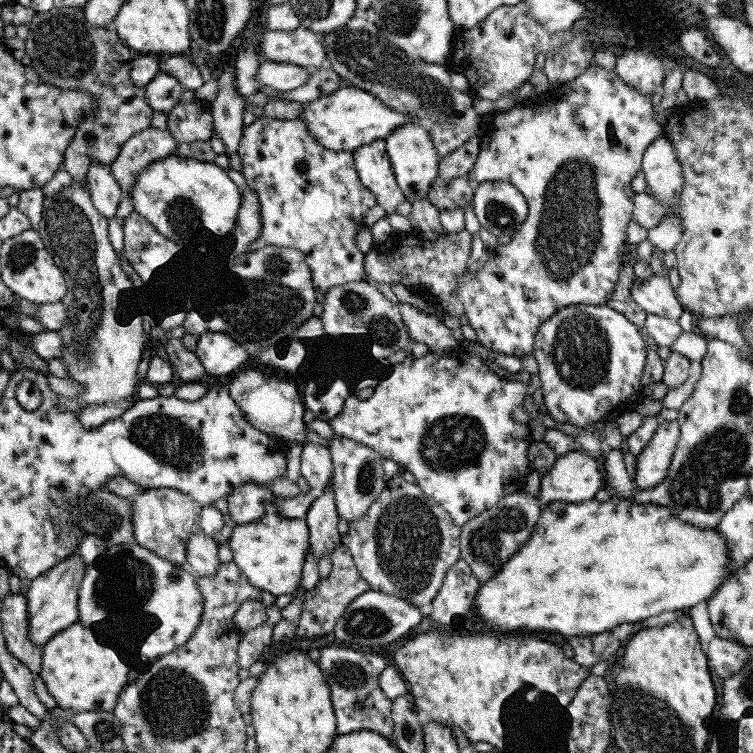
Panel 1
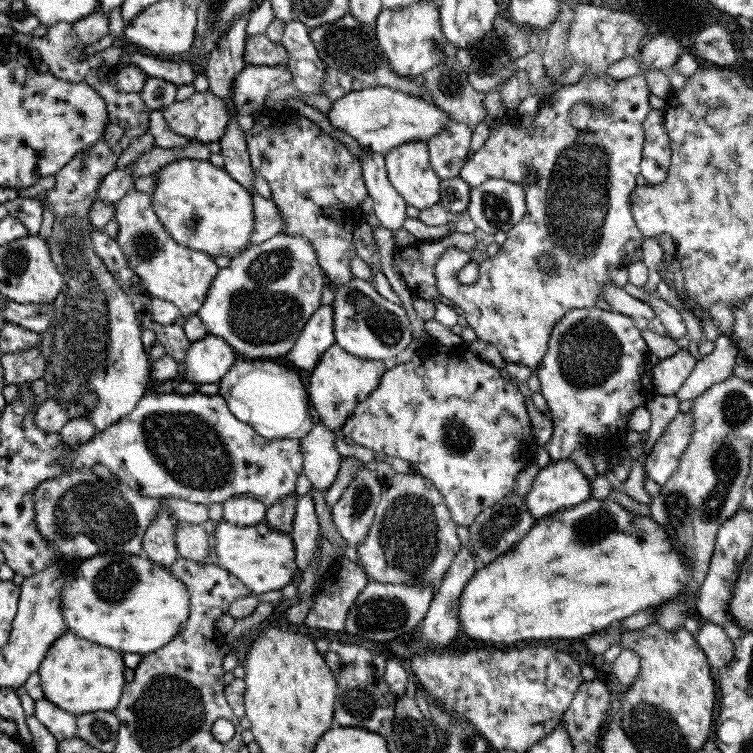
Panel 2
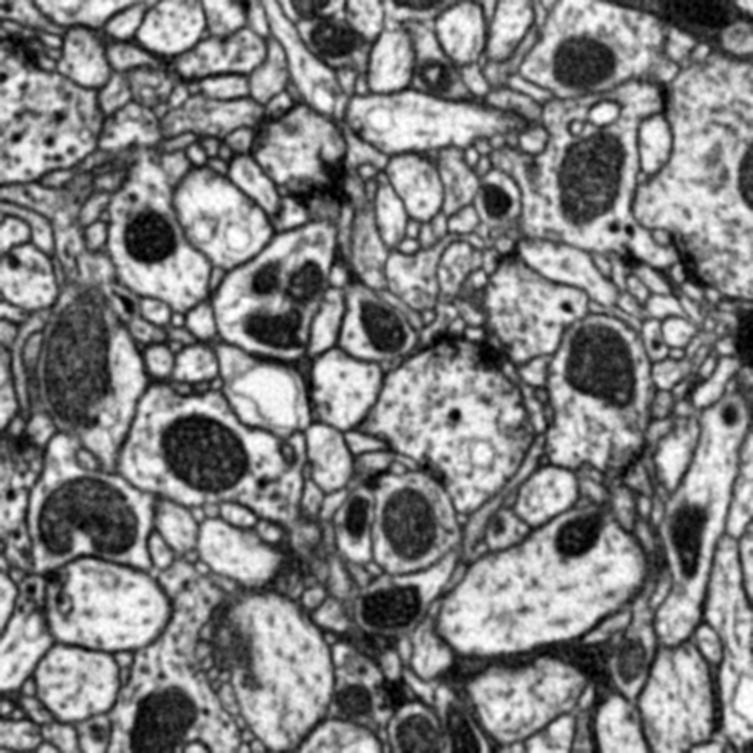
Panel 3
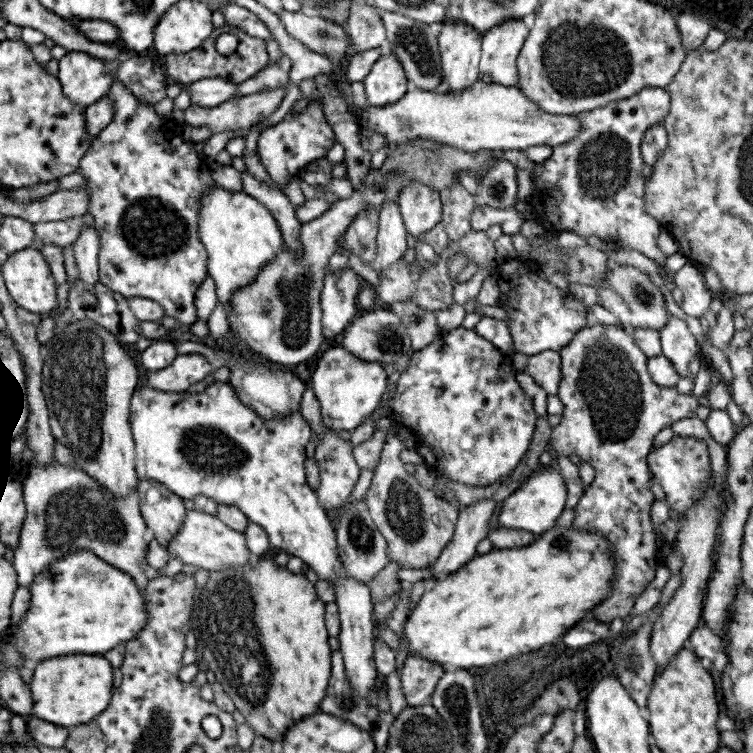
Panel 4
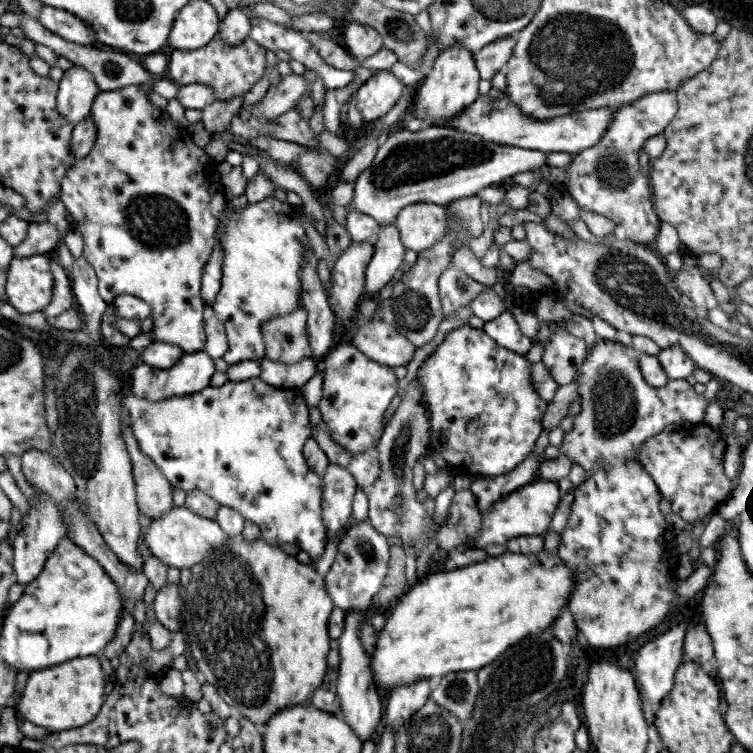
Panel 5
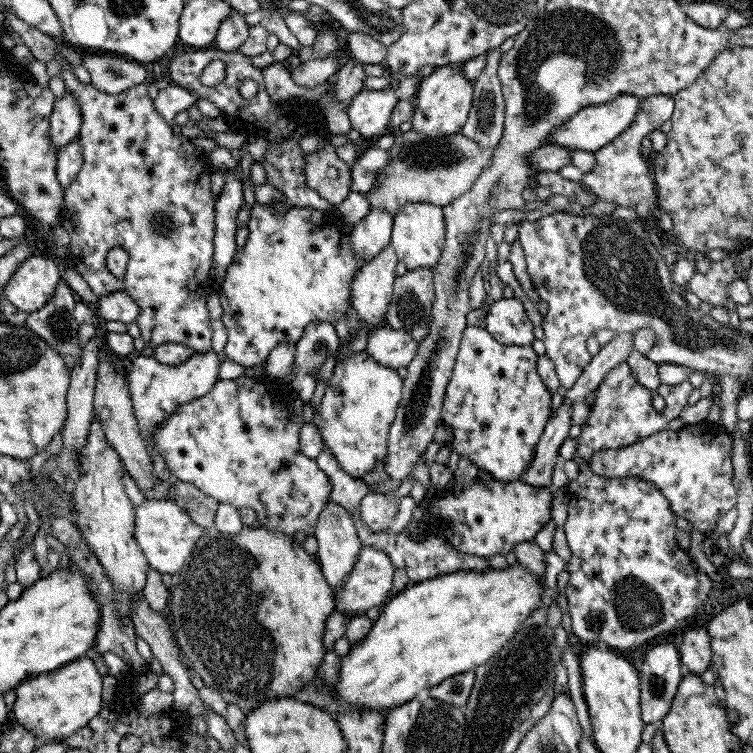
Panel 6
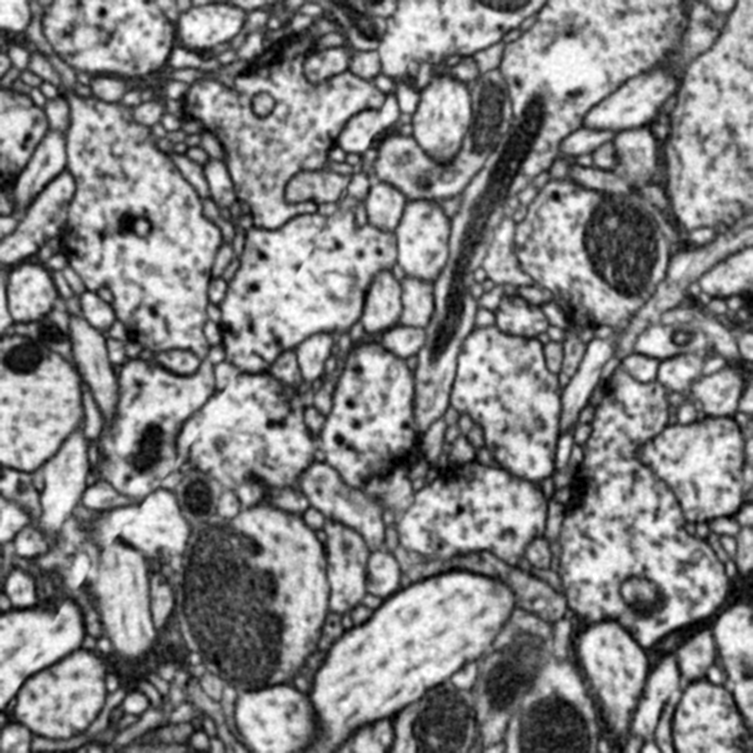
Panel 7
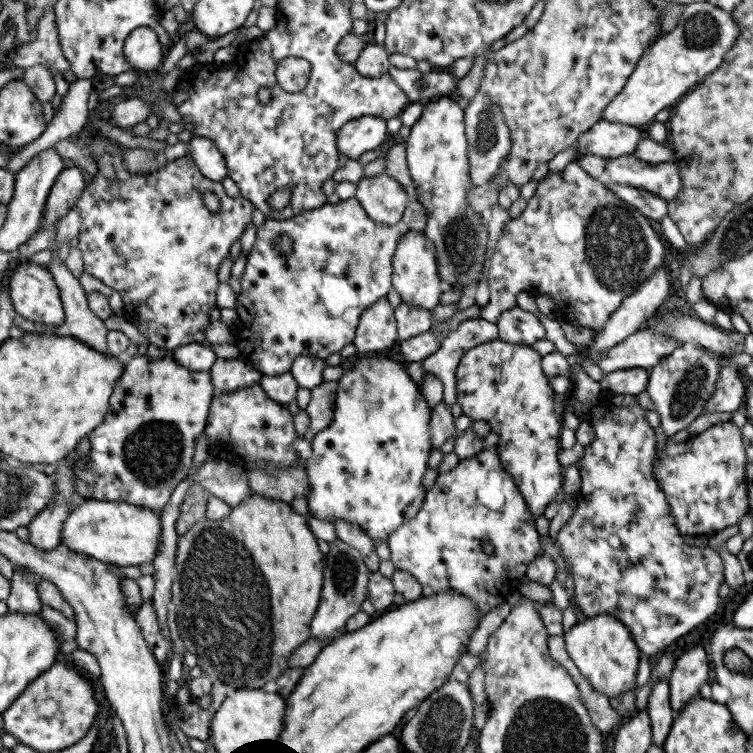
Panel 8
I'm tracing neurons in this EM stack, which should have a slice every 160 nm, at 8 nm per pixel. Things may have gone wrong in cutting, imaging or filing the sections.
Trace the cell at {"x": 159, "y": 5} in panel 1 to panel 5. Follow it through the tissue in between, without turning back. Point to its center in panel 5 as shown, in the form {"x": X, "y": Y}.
{"x": 194, "y": 26}

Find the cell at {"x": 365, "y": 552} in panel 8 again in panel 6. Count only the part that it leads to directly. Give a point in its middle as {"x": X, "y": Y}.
{"x": 378, "y": 511}

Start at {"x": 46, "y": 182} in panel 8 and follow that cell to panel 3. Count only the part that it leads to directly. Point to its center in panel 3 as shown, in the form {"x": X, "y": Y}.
{"x": 83, "y": 61}

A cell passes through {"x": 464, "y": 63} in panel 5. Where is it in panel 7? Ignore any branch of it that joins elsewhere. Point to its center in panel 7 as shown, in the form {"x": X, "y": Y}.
{"x": 439, "y": 122}

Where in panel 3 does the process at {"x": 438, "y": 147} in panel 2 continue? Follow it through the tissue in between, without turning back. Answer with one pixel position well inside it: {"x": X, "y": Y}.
{"x": 460, "y": 184}

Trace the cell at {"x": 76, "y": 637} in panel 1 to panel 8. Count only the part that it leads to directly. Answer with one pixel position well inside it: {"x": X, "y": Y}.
{"x": 58, "y": 710}

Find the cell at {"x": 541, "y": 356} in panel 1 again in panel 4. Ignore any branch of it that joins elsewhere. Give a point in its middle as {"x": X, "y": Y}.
{"x": 612, "y": 410}

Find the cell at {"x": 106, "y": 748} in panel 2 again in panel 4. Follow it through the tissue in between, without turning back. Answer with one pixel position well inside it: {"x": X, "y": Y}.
{"x": 85, "y": 744}

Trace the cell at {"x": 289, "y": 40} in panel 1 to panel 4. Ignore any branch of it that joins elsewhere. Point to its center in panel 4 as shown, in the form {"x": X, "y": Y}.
{"x": 203, "y": 63}

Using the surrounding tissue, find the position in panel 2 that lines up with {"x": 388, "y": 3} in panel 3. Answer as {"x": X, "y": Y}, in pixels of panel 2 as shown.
{"x": 388, "y": 3}

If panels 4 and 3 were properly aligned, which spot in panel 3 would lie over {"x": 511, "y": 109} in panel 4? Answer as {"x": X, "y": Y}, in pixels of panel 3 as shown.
{"x": 511, "y": 109}

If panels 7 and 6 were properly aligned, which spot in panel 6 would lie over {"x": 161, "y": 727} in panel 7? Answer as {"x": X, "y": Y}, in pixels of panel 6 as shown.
{"x": 156, "y": 735}

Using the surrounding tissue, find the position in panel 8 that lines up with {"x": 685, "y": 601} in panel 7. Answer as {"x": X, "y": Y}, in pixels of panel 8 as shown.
{"x": 680, "y": 609}

